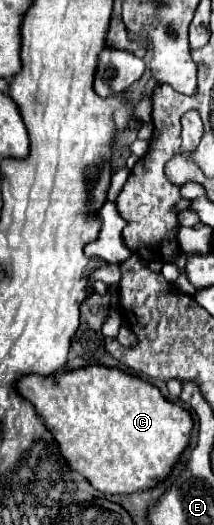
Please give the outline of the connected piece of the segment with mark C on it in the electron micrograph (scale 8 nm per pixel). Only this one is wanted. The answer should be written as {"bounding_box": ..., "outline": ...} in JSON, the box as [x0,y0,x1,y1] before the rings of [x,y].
{"bounding_box":[16,365,192,493],"outline":[[[88,365],[50,377],[20,377],[16,391],[28,399],[56,439],[62,457],[102,493],[134,493],[160,483],[186,449],[192,417],[166,401],[148,381],[118,367]]]}

